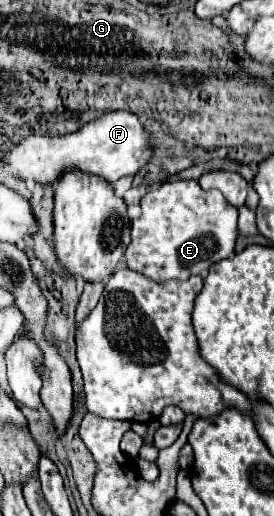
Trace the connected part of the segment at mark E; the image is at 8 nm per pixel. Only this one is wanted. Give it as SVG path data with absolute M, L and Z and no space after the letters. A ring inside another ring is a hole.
M195 180L165 182L149 190L141 198L141 218L131 226L131 244L125 252L125 262L129 270L147 276L155 284L165 284L169 280L189 280L189 276L205 278L211 264L229 258L233 254L237 240L237 210L227 204L221 192L203 192Z

